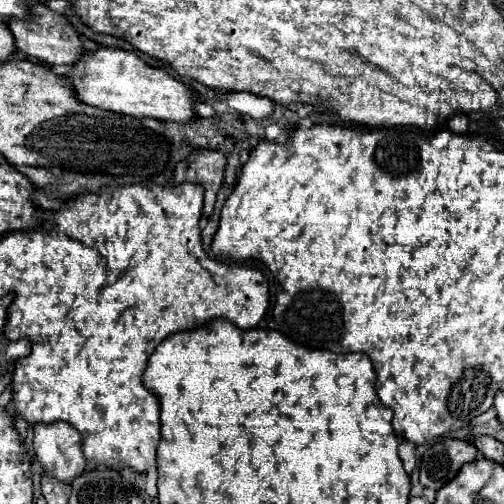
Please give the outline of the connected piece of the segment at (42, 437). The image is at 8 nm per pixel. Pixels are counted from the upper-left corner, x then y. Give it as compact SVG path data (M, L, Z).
M52 423L52 425L36 425L34 427L34 453L42 465L42 475L50 475L56 481L72 483L84 469L86 459L80 451L80 435L72 431L68 423Z

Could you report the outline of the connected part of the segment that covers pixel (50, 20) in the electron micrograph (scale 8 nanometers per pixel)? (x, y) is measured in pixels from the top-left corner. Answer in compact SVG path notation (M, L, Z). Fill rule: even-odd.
M42 3L32 5L32 19L30 21L10 19L8 27L14 33L18 51L22 51L22 53L26 53L30 57L36 57L36 59L40 59L44 63L50 63L50 65L74 65L86 53L82 37L74 29L74 25L64 15L50 11Z

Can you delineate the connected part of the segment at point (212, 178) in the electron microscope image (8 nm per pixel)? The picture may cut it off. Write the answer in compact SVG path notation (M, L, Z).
M196 151L184 163L180 163L174 173L174 185L194 181L206 187L206 193L204 193L206 217L210 217L214 211L216 193L224 177L224 165L226 165L226 157L220 151Z

